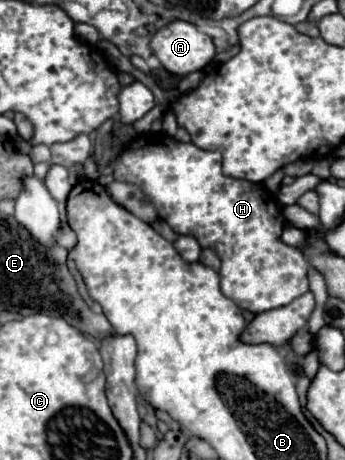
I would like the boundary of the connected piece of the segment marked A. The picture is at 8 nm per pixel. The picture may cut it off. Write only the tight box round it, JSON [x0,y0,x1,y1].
[151,21,215,77]

